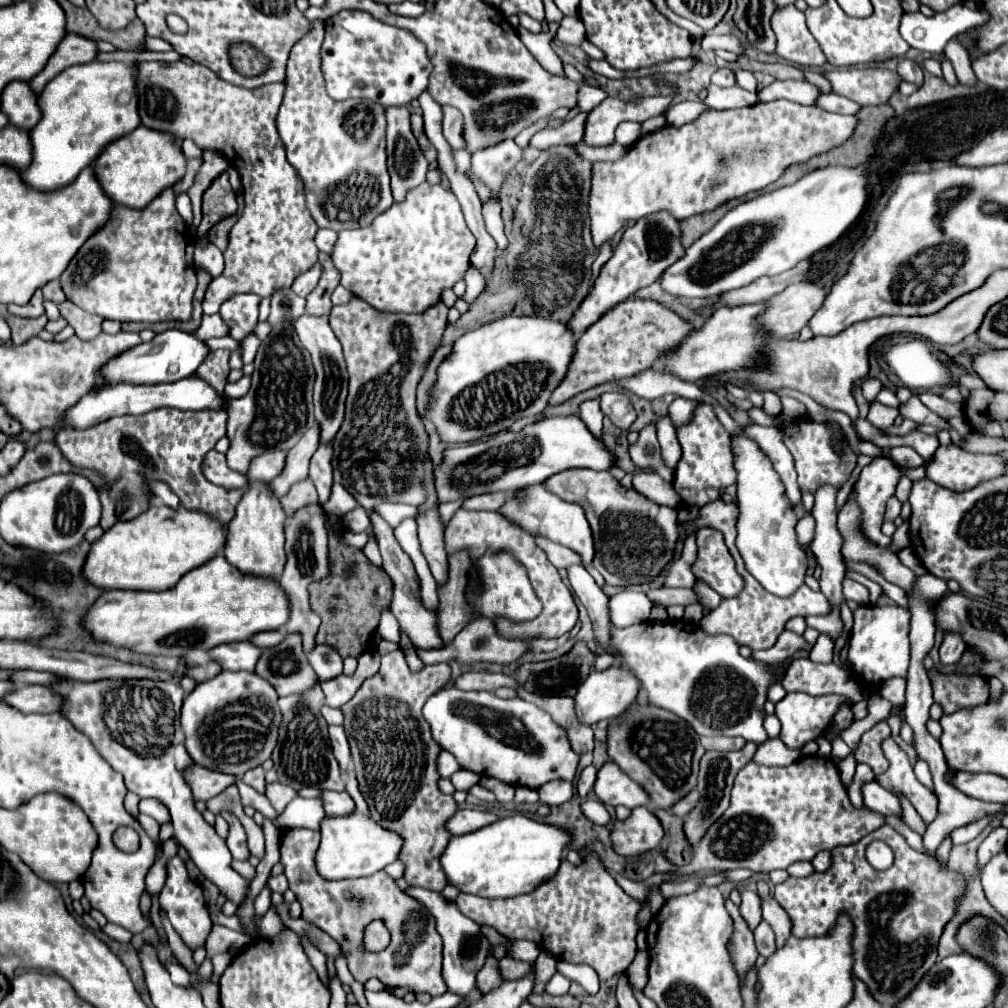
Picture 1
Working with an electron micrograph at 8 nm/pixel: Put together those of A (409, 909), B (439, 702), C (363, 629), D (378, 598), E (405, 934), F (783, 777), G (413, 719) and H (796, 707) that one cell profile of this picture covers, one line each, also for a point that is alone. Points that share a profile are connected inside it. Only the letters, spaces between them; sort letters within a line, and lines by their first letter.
A E
B
C D
F
G
H

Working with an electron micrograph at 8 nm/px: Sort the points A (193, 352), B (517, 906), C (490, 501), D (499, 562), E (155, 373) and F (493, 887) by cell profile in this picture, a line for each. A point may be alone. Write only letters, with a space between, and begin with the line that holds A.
A E
B
C
D
F

